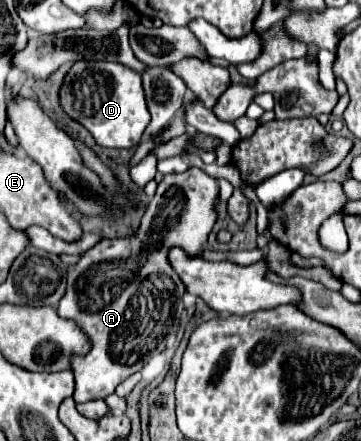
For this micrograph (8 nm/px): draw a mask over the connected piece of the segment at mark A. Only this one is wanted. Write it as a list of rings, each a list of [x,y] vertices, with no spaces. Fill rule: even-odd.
[[[189,168],[183,174],[167,174],[163,182],[157,186],[155,196],[147,204],[145,216],[141,218],[141,226],[137,234],[131,238],[111,238],[101,240],[97,246],[87,250],[75,266],[69,266],[67,292],[61,298],[57,312],[61,318],[75,320],[89,338],[93,338],[93,350],[85,358],[73,358],[73,374],[77,382],[77,390],[73,394],[75,402],[89,402],[97,398],[107,398],[115,392],[115,388],[127,380],[131,374],[143,368],[143,356],[155,350],[155,346],[165,338],[167,330],[179,322],[183,314],[183,294],[185,284],[169,264],[169,250],[179,246],[187,256],[197,256],[203,252],[207,244],[207,236],[217,222],[217,204],[219,184],[217,178],[209,176],[201,168]]]

